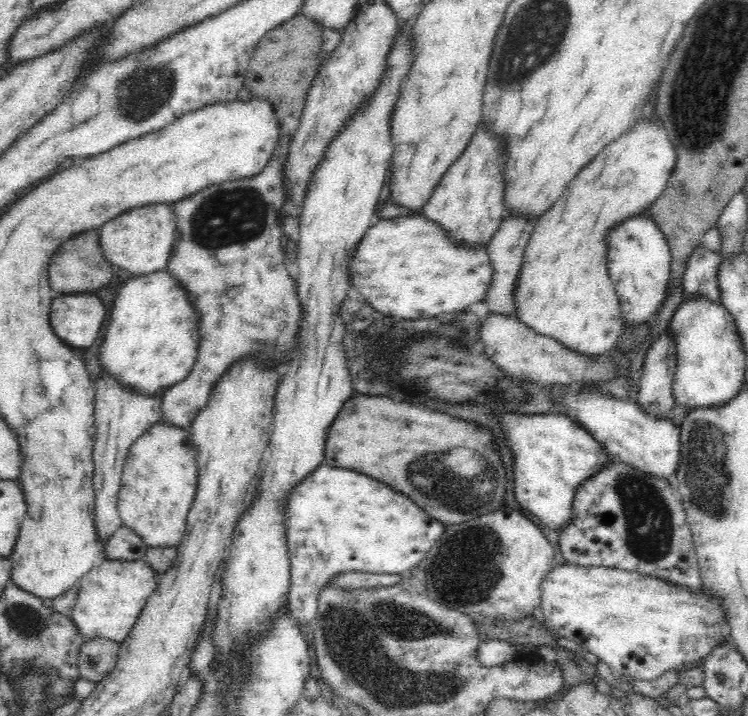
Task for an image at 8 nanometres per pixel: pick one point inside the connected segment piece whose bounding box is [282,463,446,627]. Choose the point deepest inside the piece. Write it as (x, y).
(336, 520)

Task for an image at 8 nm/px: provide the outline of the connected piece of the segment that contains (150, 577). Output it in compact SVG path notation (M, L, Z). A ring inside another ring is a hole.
M143 558L133 561L100 559L95 567L77 582L77 601L72 607L69 617L85 641L104 638L121 643L128 638L148 597L152 596L156 590L158 579L154 569Z

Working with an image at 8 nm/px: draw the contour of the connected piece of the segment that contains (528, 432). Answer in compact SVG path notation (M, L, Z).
M500 412L496 416L497 425L512 453L514 470L514 496L522 510L528 510L537 516L548 528L560 530L572 518L572 498L576 490L589 477L592 477L602 466L606 466L614 457L598 445L596 439L588 429L580 423L573 422L565 414L517 414L514 412Z

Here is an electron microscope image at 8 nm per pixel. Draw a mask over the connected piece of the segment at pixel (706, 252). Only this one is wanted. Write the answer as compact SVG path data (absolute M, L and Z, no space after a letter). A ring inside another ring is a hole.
M702 243L692 250L683 272L681 285L685 296L702 296L718 301L720 289L716 285L716 270L720 266L720 252L705 247Z

